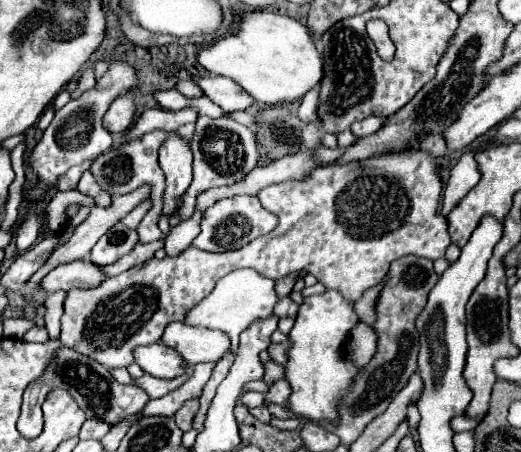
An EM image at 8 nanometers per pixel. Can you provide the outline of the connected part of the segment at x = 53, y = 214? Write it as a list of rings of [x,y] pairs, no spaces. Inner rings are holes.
[[[74,190],[74,192],[56,192],[56,196],[50,200],[50,204],[46,208],[46,224],[52,232],[58,232],[64,226],[64,222],[68,220],[64,210],[66,210],[66,206],[70,206],[74,202],[80,202],[88,208],[96,204],[90,196],[84,196],[78,190]]]

